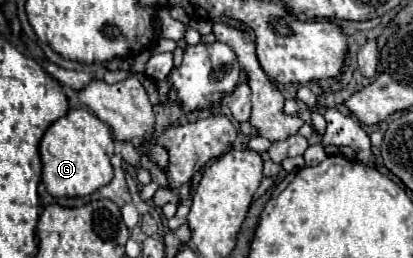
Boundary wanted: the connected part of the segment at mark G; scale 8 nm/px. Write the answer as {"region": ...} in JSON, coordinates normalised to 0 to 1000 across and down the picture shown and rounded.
{"region":[[[169,422],[155,453],[136,461],[97,547],[97,616],[102,616],[102,709],[111,717],[116,748],[131,764],[203,764],[228,748],[237,725],[257,717],[271,694],[271,640],[266,601],[276,593],[276,539],[266,492],[247,477],[228,438],[213,422]]]}

